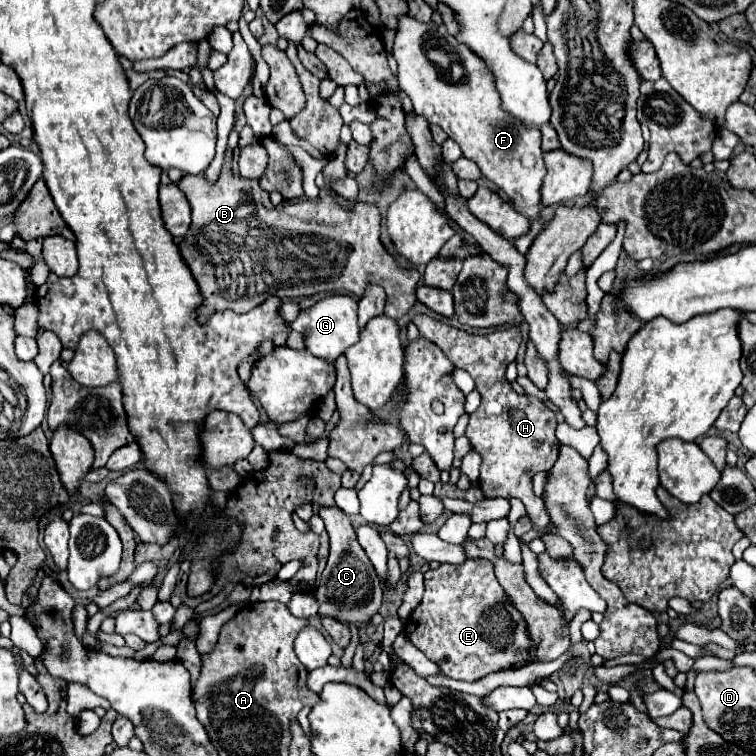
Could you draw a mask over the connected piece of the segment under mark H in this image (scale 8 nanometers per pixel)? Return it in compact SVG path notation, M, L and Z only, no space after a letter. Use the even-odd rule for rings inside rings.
M417 314L413 318L413 324L419 328L421 336L437 344L457 368L467 370L473 376L477 390L481 392L481 406L473 414L469 414L469 424L465 430L465 436L469 438L473 450L477 450L483 456L479 478L481 490L485 492L485 496L521 498L527 508L527 516L531 518L533 530L545 528L549 524L549 516L545 512L543 500L533 496L531 478L533 474L551 468L557 460L557 420L555 414L539 398L527 398L517 394L505 378L505 368L509 362L515 360L521 344L519 328L513 326L507 330L495 330L489 336L481 336L453 328L445 322L439 322L423 314Z

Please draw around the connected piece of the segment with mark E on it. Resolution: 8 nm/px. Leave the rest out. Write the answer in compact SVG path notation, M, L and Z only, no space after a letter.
M485 558L465 560L463 564L443 564L437 570L425 572L425 594L421 604L413 610L407 620L405 636L439 668L445 676L455 680L479 680L485 674L511 668L525 656L529 638L525 632L523 616L513 608L511 600L503 592L501 584L493 574L493 564Z

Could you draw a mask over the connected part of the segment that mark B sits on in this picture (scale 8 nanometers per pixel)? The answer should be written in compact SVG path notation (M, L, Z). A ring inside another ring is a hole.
M229 150L221 176L215 184L209 184L203 174L185 174L177 186L187 196L193 212L191 232L179 242L179 252L185 264L189 266L203 298L203 302L197 306L197 322L201 324L205 324L211 314L219 310L233 310L243 314L259 306L267 296L299 298L313 296L319 292L349 292L361 298L365 288L371 284L383 286L387 294L385 316L397 320L415 302L415 286L419 282L419 272L415 268L401 268L395 258L385 250L379 240L381 214L373 204L355 200L353 206L345 210L337 202L337 194L331 188L321 188L317 200L303 200L297 204L283 202L273 208L267 192L259 186L257 180L233 176Z

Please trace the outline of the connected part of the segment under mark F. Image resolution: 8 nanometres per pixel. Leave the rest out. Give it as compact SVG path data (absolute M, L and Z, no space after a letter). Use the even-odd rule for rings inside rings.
M403 14L395 28L393 58L399 64L399 86L411 98L415 112L429 124L441 126L449 138L459 142L463 156L471 158L481 174L511 198L519 214L527 220L539 218L545 208L541 202L541 182L545 178L541 132L537 128L523 128L499 108L495 78L491 78L485 62L451 36L445 24L419 22L409 14ZM455 66L463 68L457 82L453 80Z

